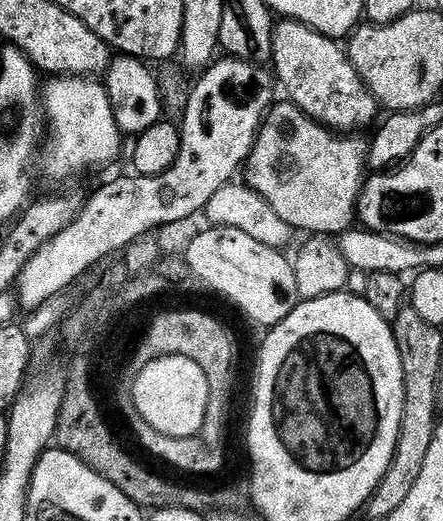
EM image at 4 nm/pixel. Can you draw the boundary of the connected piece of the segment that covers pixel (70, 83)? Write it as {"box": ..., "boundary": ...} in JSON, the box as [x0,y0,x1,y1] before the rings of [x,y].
{"box":[38,74,122,183],"boundary":[[[57,74],[48,80],[49,83],[42,87],[46,150],[38,167],[39,174],[41,171],[50,182],[60,183],[91,167],[104,167],[114,162],[120,151],[122,133],[118,129],[118,121],[114,119],[114,109],[110,109],[110,97],[103,82],[71,74]]]}

